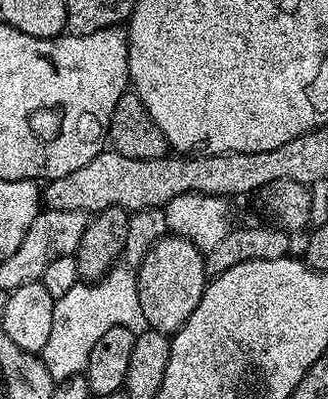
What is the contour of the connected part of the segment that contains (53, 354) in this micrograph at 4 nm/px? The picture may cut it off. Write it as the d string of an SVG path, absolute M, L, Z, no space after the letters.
M124 264L117 265L98 279L77 282L70 292L66 292L66 296L56 299L54 324L50 327L50 337L46 339L46 348L42 352L50 376L54 380L63 380L83 375L94 340L115 326L130 328L134 335L149 329L138 300L136 270Z

